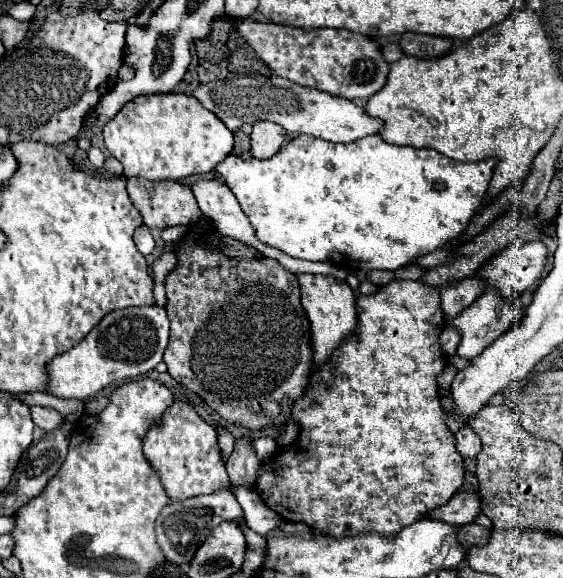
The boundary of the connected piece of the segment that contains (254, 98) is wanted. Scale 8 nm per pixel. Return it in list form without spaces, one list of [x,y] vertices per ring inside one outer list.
[[[238,76],[226,80],[212,80],[194,88],[192,96],[212,114],[216,114],[228,130],[238,130],[242,124],[270,120],[280,124],[286,132],[310,134],[330,142],[354,142],[368,134],[378,134],[380,120],[370,118],[364,108],[346,98],[332,98],[316,88],[292,84],[280,76]]]

